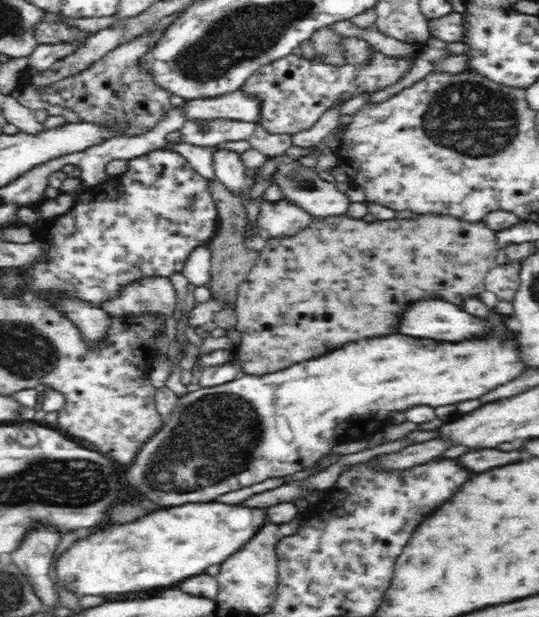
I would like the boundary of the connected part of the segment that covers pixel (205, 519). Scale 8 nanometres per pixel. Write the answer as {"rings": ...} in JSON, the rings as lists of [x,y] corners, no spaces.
{"rings":[[[214,502],[156,510],[128,524],[110,526],[98,534],[76,540],[56,558],[52,570],[56,576],[53,577],[64,590],[76,596],[116,598],[118,594],[170,586],[202,574],[212,564],[224,562],[264,522],[268,522],[265,510],[262,514]]]}

